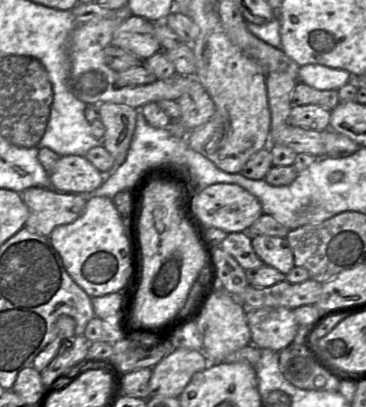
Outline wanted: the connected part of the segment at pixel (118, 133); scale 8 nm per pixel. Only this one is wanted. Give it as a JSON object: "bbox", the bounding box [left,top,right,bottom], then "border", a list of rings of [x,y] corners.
{"bbox":[99,102,140,172],"border":[[[106,102],[99,105],[99,110],[99,119],[105,126],[102,146],[115,161],[113,168],[109,171],[112,172],[125,161],[140,109],[125,104]]]}

